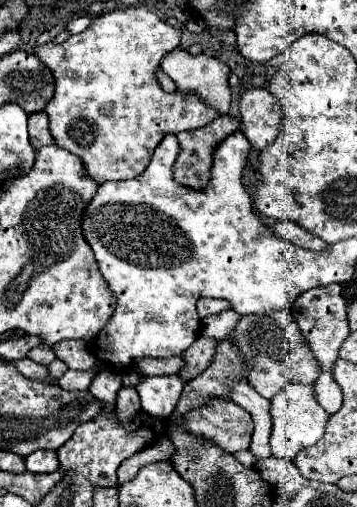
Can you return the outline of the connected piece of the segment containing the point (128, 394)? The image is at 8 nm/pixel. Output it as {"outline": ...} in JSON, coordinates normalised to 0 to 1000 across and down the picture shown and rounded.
{"outline":[[[339,765],[333,777],[328,777],[328,793],[322,793],[322,805],[328,805],[328,817],[333,817],[333,828],[339,832],[356,832],[361,821],[373,821],[395,801],[389,801],[389,777],[378,765]]]}

